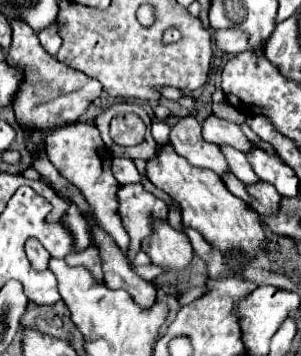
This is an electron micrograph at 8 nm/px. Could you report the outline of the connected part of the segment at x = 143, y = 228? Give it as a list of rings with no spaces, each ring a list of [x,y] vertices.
[[[127,184],[119,188],[119,214],[131,236],[129,254],[141,250],[141,242],[149,236],[149,216],[167,218],[167,204],[147,192],[141,184]]]

